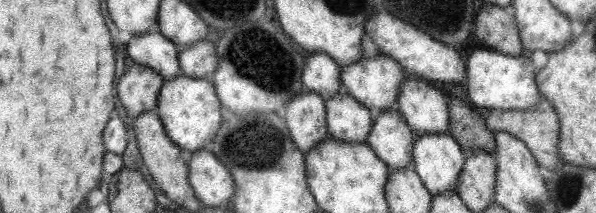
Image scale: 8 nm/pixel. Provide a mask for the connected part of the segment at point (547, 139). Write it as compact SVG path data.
M545 98L539 99L537 104L527 110L489 110L486 119L493 131L509 132L512 136L516 136L516 139L525 143L528 151L532 153L533 160L537 160L544 171L552 171L559 166L559 152L557 152L560 137L559 116L552 104Z

